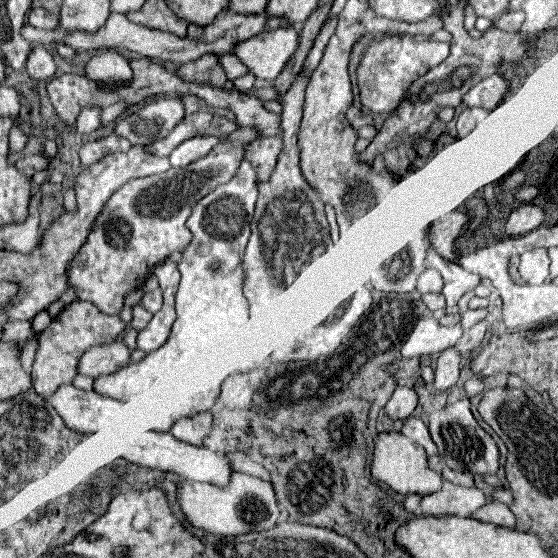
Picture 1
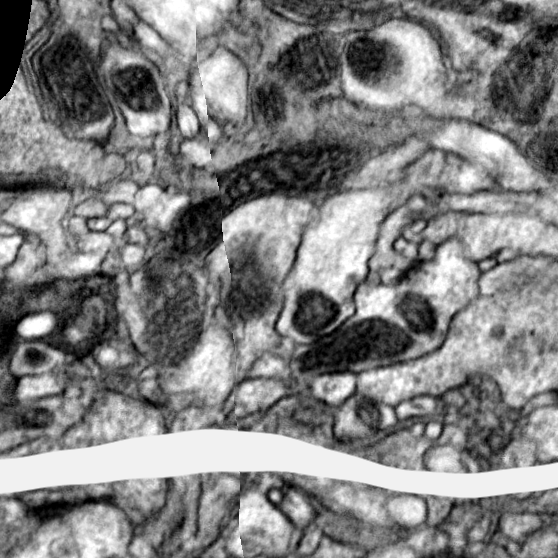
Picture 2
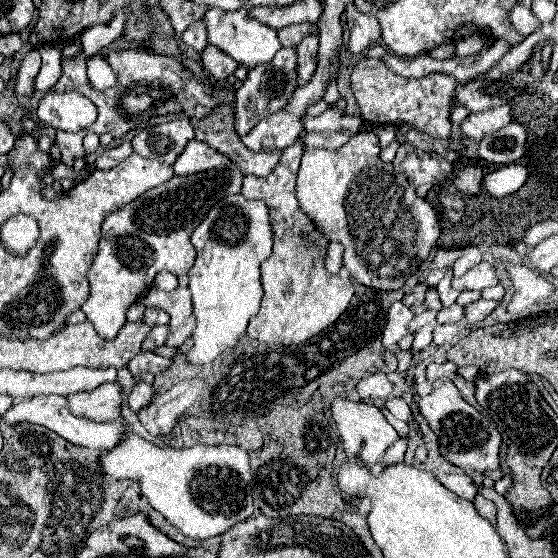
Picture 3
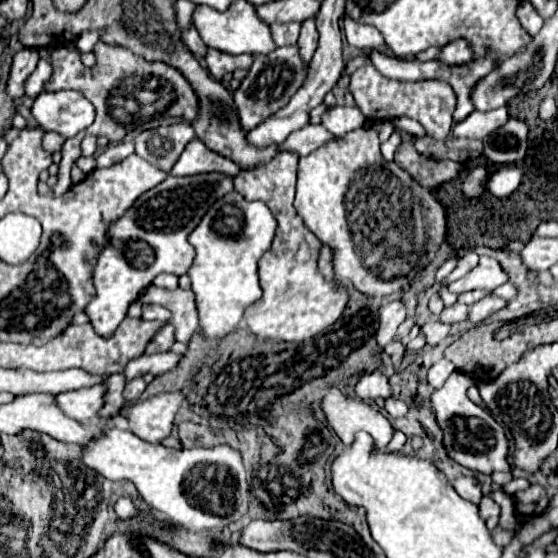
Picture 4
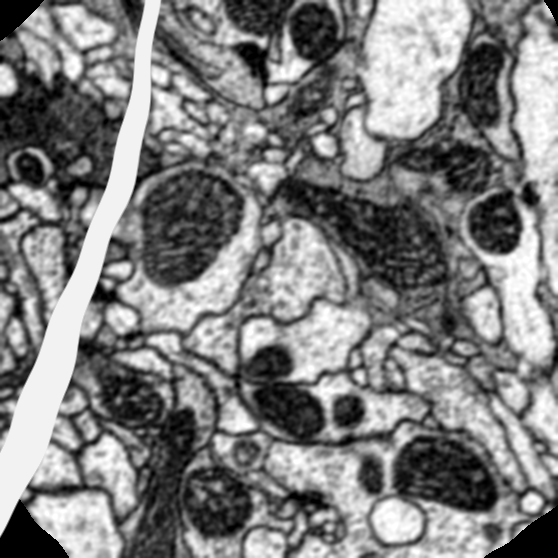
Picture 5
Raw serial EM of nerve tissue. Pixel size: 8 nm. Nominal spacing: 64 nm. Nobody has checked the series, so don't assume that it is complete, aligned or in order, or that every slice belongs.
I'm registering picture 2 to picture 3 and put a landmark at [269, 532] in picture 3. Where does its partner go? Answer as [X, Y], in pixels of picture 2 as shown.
[338, 12]

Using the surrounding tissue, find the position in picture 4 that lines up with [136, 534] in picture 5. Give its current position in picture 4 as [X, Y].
[159, 10]

